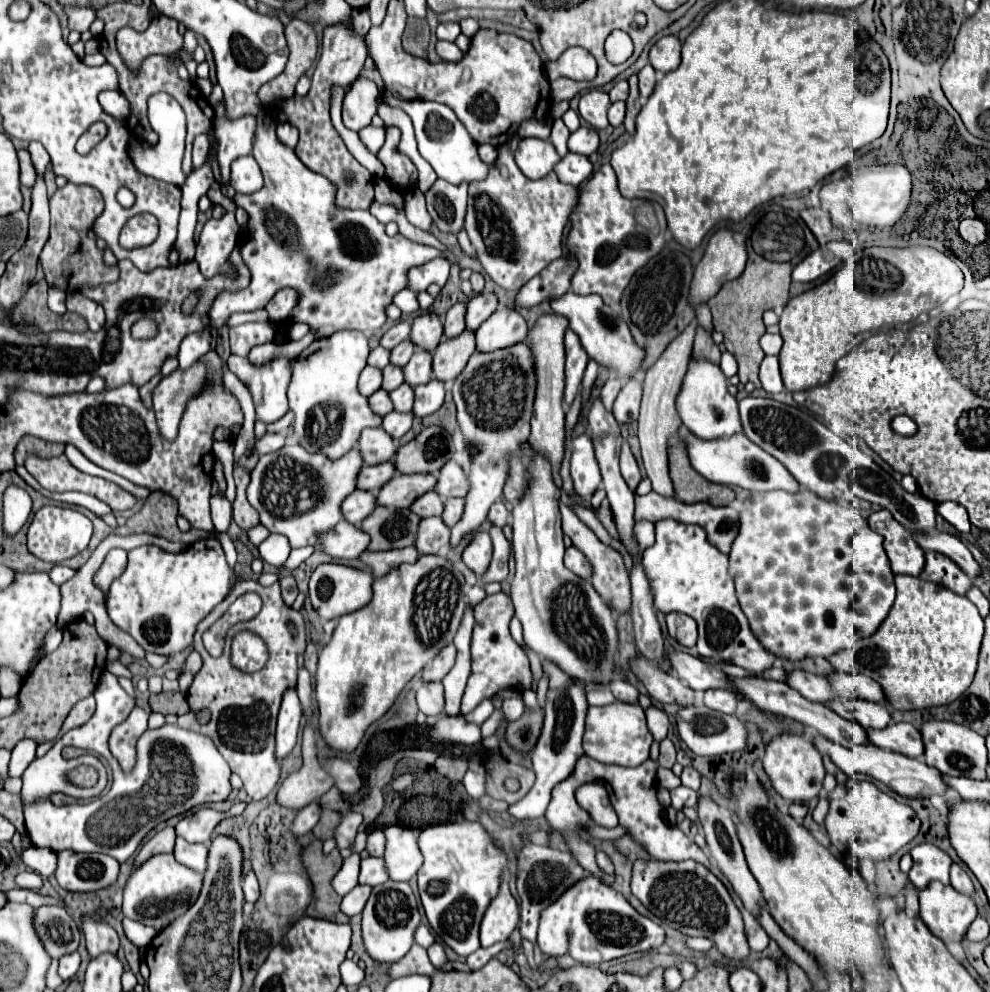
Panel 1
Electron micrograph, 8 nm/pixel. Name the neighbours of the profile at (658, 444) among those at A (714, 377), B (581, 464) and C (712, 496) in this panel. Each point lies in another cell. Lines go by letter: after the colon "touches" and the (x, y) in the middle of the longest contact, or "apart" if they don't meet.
A: touches (679, 392)
B: apart
C: touches (668, 465)

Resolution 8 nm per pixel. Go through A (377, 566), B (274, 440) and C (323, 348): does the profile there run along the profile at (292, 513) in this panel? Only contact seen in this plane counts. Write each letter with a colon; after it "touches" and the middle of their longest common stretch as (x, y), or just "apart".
A: apart
B: touches (274, 451)
C: touches (322, 451)

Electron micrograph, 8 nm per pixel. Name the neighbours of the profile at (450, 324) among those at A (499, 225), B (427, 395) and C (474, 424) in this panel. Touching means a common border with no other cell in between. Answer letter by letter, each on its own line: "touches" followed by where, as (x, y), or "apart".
A: apart
B: apart
C: apart

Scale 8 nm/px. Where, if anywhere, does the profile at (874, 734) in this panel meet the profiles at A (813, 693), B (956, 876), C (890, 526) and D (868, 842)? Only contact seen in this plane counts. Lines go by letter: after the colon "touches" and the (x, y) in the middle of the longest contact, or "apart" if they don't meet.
A: apart
B: apart
C: apart
D: apart

